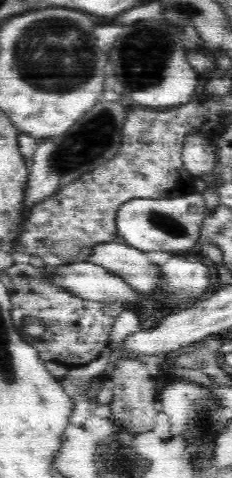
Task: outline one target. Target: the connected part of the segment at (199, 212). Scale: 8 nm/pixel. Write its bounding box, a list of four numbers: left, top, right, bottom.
[116,189,206,251]

